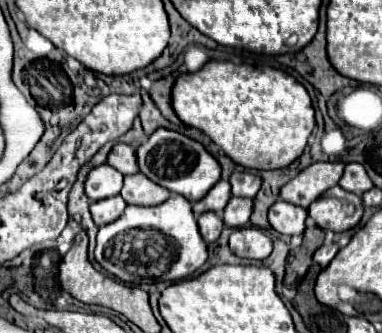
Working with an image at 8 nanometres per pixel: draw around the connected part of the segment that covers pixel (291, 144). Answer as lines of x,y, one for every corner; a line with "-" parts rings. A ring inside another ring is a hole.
207,61
197,73
181,75
173,85
173,109
183,123
209,135
237,165
279,169
291,165
315,129
315,109
307,89
273,67

